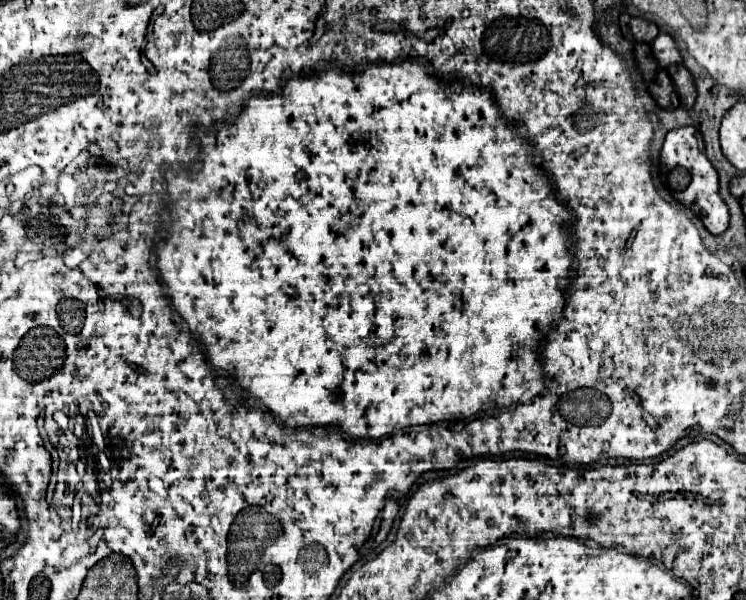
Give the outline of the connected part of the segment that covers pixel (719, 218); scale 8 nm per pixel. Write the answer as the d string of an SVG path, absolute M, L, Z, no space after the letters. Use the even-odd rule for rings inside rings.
M690 125L690 127L678 127L678 129L668 131L666 141L664 141L664 147L662 147L662 153L660 153L660 161L662 161L662 165L666 165L668 169L674 169L674 167L684 167L684 169L688 169L692 181L690 181L690 185L688 185L684 191L674 193L674 197L676 197L678 201L682 201L686 207L692 207L692 209L694 209L694 205L696 205L696 207L700 209L702 223L706 225L706 229L708 229L712 235L724 233L724 231L728 229L728 225L730 225L730 221L728 221L728 219L730 219L730 217L728 217L728 207L726 207L726 203L722 201L720 193L718 193L718 189L720 189L720 185L718 185L718 173L716 173L716 169L712 167L712 163L708 161L708 157L706 157L706 153L704 153L702 137L700 137L698 129Z

